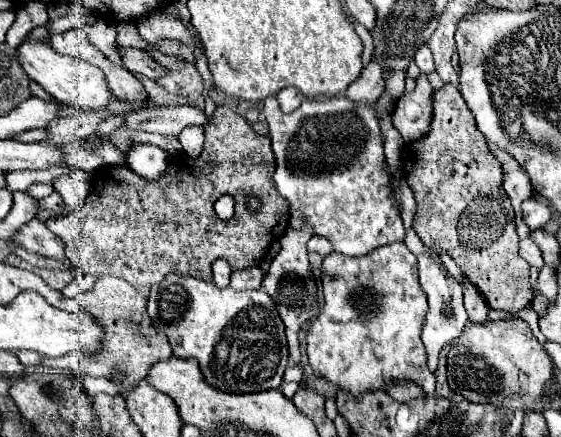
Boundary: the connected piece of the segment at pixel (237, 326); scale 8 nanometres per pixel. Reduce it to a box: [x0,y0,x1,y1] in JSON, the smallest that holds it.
[148,277,288,393]

